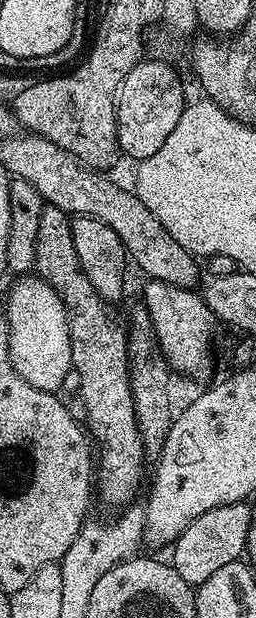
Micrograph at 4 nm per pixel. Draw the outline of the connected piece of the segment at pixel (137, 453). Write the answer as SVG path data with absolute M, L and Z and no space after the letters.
M45 206L39 217L39 241L37 242L36 274L46 279L59 293L63 305L67 309L67 321L71 333L72 374L81 382L81 399L85 402L85 415L89 418L88 430L92 438L101 442L99 466L95 471L95 491L105 498L109 507L124 508L141 487L141 462L147 458L145 442L141 439L139 425L135 417L135 401L129 384L129 337L124 322L120 323L112 315L110 304L95 291L95 285L87 281L87 273L83 273L79 257L75 253L75 241L71 237L71 219L58 207Z

